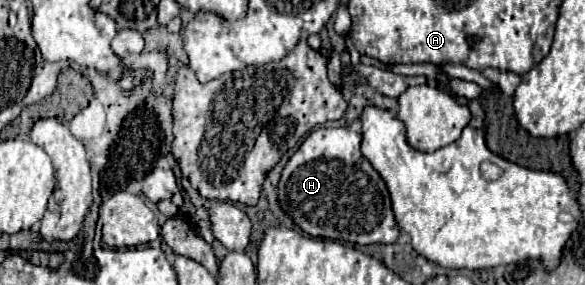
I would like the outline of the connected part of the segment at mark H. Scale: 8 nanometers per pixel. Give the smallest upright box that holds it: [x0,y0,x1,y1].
[279,127,399,245]

